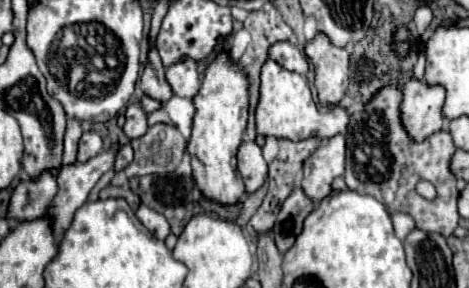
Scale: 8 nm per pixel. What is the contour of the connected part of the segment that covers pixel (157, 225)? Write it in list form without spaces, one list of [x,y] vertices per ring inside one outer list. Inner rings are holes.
[[[141,205],[135,215],[137,215],[137,219],[139,219],[155,237],[159,237],[161,241],[171,233],[171,227],[169,227],[165,215],[161,215],[161,213],[149,209],[147,205]]]

